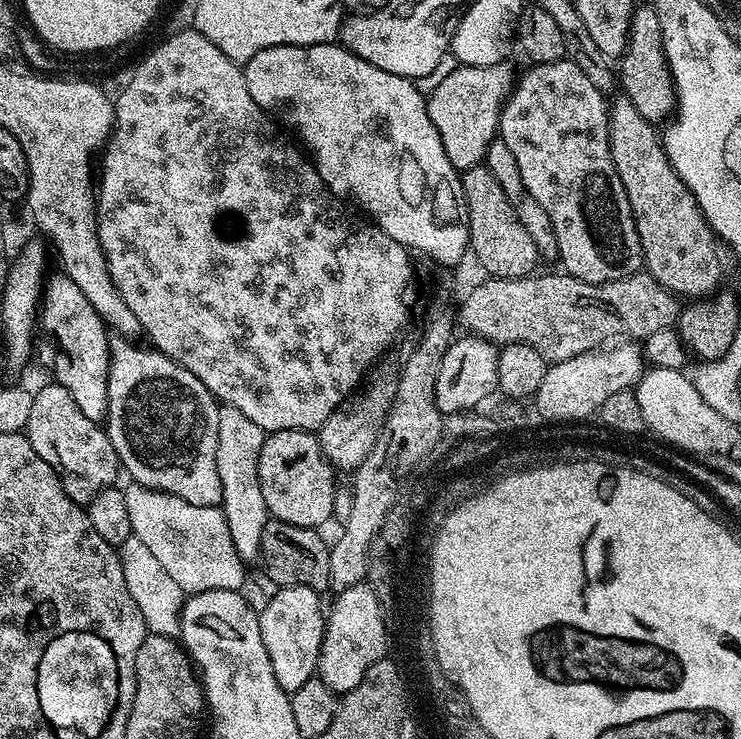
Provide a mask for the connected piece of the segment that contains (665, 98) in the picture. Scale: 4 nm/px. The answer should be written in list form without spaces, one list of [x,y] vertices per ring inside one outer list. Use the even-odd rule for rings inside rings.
[[[637,7],[629,23],[628,45],[618,60],[618,84],[623,95],[638,106],[638,114],[653,122],[667,121],[676,107],[676,85],[672,83],[672,72],[668,69],[668,59],[664,53],[662,22],[658,22],[655,7]]]

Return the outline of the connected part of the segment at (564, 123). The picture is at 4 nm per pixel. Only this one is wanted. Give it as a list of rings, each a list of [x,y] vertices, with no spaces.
[[[565,58],[549,64],[532,64],[524,73],[521,71],[512,93],[509,94],[508,99],[504,101],[500,109],[499,139],[504,140],[506,146],[510,146],[510,151],[514,153],[514,162],[518,162],[518,170],[522,173],[522,182],[534,198],[534,202],[538,202],[538,206],[542,206],[542,210],[546,210],[546,214],[550,214],[550,222],[556,235],[558,260],[564,263],[563,271],[587,284],[605,284],[606,282],[614,282],[618,278],[626,278],[630,274],[641,271],[644,262],[638,230],[634,226],[634,218],[630,210],[630,202],[626,198],[622,178],[618,178],[618,170],[614,170],[614,162],[610,154],[608,106],[609,101],[606,99],[605,93],[598,91],[594,82],[590,82],[590,78],[586,78],[586,74],[582,74],[582,70],[575,62]]]

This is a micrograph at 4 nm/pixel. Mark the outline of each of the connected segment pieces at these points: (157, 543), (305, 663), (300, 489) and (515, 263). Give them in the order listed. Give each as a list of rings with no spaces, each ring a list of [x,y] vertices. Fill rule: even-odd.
[[[135,482],[129,485],[129,488],[123,489],[123,493],[126,511],[130,513],[132,535],[153,552],[154,558],[158,558],[162,566],[166,566],[166,574],[178,582],[185,594],[243,589],[246,564],[240,559],[238,550],[234,550],[226,518],[219,507],[194,506],[182,498]]]
[[[283,586],[275,589],[276,593],[264,604],[264,609],[259,609],[260,630],[262,632],[262,646],[266,646],[266,654],[270,656],[270,670],[274,670],[274,678],[278,680],[278,686],[286,693],[298,690],[306,681],[317,675],[316,663],[320,657],[320,647],[324,637],[324,622],[326,619],[325,605],[320,605],[321,593],[306,586]]]
[[[307,429],[269,433],[259,454],[259,486],[269,515],[291,525],[320,528],[335,513],[335,471],[317,435]]]
[[[483,164],[473,168],[465,168],[460,172],[460,181],[464,191],[464,201],[468,211],[468,239],[470,241],[471,255],[476,255],[476,260],[485,268],[487,275],[501,280],[516,280],[519,276],[531,276],[537,271],[536,263],[542,260],[542,253],[534,246],[530,234],[526,234],[526,226],[518,222],[518,214],[514,214],[514,206],[506,198],[502,186],[490,174],[490,170]]]

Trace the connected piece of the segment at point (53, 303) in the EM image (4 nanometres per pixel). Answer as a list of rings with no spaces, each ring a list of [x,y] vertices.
[[[63,274],[47,277],[42,303],[38,308],[38,324],[48,336],[56,339],[61,348],[61,360],[56,364],[55,379],[66,390],[70,390],[70,398],[78,402],[78,410],[86,414],[86,418],[97,422],[103,421],[108,415],[108,342],[104,319],[90,306],[86,294],[70,282]]]

